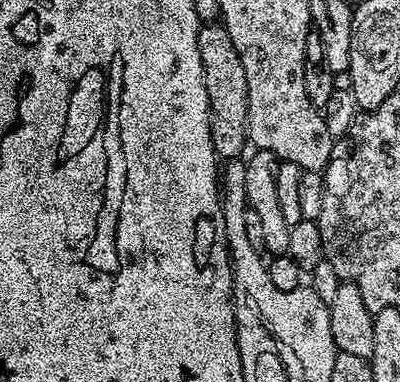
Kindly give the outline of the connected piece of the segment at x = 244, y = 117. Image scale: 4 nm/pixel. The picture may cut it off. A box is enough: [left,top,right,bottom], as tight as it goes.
[197,24,249,160]

